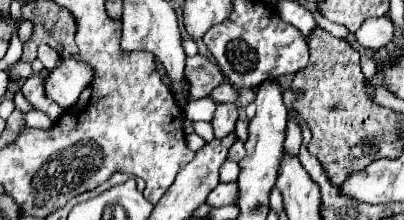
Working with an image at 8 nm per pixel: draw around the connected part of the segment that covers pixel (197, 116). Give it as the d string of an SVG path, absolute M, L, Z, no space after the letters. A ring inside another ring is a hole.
M201 98L195 102L189 102L185 106L185 116L193 122L211 122L213 120L213 112L215 112L217 104L211 104L211 100Z

